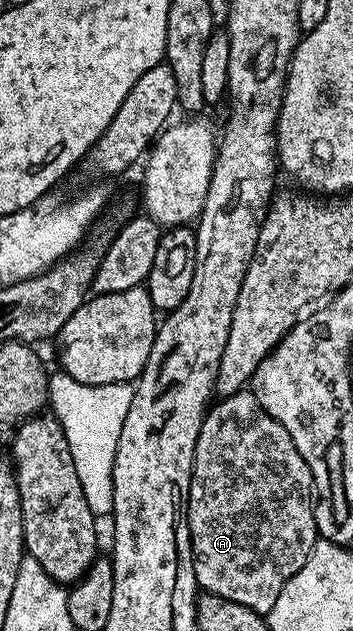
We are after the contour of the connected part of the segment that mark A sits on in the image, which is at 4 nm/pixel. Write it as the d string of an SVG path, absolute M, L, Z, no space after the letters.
M249 392L227 394L207 409L194 449L194 471L190 477L188 524L194 549L194 575L207 594L247 606L257 614L269 615L280 596L280 588L304 568L315 542L319 541L314 519L312 472L296 452L292 436Z

